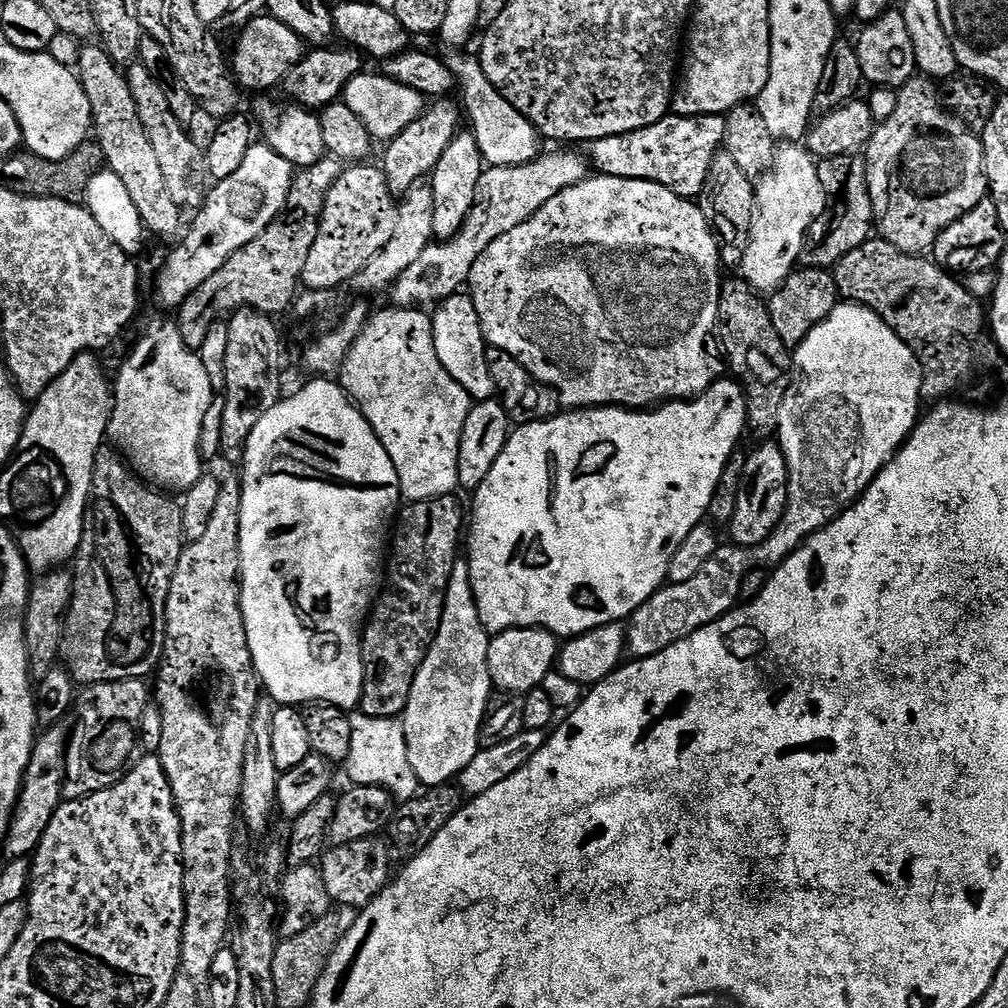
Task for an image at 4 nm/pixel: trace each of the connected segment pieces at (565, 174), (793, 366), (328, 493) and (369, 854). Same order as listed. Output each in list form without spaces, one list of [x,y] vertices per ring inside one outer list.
[[[546,152],[524,165],[485,167],[482,178],[478,178],[474,206],[468,211],[464,223],[447,242],[430,243],[422,254],[418,254],[414,266],[407,268],[391,285],[391,303],[398,308],[414,308],[435,305],[447,296],[457,295],[467,285],[474,262],[478,262],[490,242],[502,238],[502,234],[538,214],[538,210],[562,190],[588,179],[590,164],[581,153],[580,157],[576,152]]]
[[[841,302],[837,304],[836,309],[830,314],[830,318],[826,318],[821,324],[814,326],[814,330],[810,330],[810,334],[794,349],[790,356],[790,383],[786,398],[782,402],[780,430],[778,433],[778,447],[782,449],[785,458],[788,459],[788,505],[784,511],[784,517],[781,518],[778,526],[774,530],[774,534],[770,534],[770,538],[766,538],[766,542],[762,542],[753,548],[743,548],[741,544],[735,542],[725,543],[723,546],[717,548],[714,558],[710,558],[710,562],[706,562],[706,566],[702,566],[702,570],[698,570],[698,574],[694,574],[694,578],[690,578],[690,582],[669,583],[667,586],[658,589],[630,617],[630,623],[626,628],[627,651],[636,658],[653,656],[662,650],[666,650],[666,646],[670,646],[674,642],[678,642],[682,638],[694,634],[694,630],[698,630],[702,626],[714,622],[719,616],[725,616],[726,613],[737,607],[738,601],[742,596],[740,587],[743,584],[743,580],[751,571],[754,571],[756,568],[775,569],[777,564],[783,562],[791,552],[796,551],[804,541],[812,537],[818,530],[825,528],[830,521],[837,520],[847,508],[852,507],[864,495],[865,490],[874,482],[874,478],[879,472],[896,457],[897,450],[908,441],[908,435],[915,430],[916,422],[922,415],[920,400],[922,401],[923,390],[924,372],[920,369],[918,358],[912,353],[912,348],[906,346],[906,342],[902,342],[902,338],[898,338],[898,334],[894,334],[894,330],[890,330],[890,326],[886,326],[886,322],[882,317],[874,310],[870,310],[865,304],[855,302]]]
[[[312,378],[312,381],[305,388],[298,389],[293,396],[285,395],[269,412],[262,414],[258,426],[254,426],[254,430],[244,447],[243,468],[244,484],[242,483],[240,488],[240,497],[242,498],[242,510],[240,511],[240,609],[244,615],[246,638],[250,646],[252,665],[256,667],[256,674],[260,677],[263,691],[271,696],[277,705],[280,706],[312,706],[319,702],[321,704],[333,704],[335,708],[343,708],[345,710],[355,709],[359,705],[360,696],[364,692],[364,646],[362,643],[362,633],[365,623],[382,591],[382,581],[386,576],[386,553],[390,548],[390,533],[393,531],[394,521],[397,519],[398,509],[402,504],[398,470],[394,470],[394,462],[390,462],[390,454],[386,454],[386,446],[382,446],[378,434],[374,434],[368,419],[352,403],[348,393],[332,378]]]
[[[384,838],[359,840],[349,844],[329,847],[318,861],[326,892],[337,905],[357,910],[365,908],[381,892],[394,875],[392,852],[389,841]]]

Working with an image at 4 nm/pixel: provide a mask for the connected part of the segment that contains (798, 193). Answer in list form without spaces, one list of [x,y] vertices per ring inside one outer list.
[[[788,142],[777,151],[771,168],[755,185],[756,209],[748,235],[748,245],[740,265],[741,277],[753,291],[768,294],[778,289],[800,264],[810,226],[822,214],[826,190],[818,182],[817,161],[807,147]]]

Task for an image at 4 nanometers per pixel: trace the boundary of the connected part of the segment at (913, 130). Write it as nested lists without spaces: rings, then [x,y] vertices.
[[[923,74],[907,80],[896,92],[894,114],[877,123],[876,133],[870,138],[866,149],[868,193],[879,239],[912,256],[927,253],[936,245],[940,232],[946,226],[956,222],[962,214],[978,206],[978,202],[988,196],[983,139],[959,115],[940,105],[940,92],[932,84],[935,83]]]

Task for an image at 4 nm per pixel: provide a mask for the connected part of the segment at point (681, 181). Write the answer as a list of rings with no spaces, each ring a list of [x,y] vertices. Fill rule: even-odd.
[[[669,114],[642,130],[591,141],[587,145],[586,156],[597,173],[623,180],[654,182],[679,196],[696,198],[705,191],[710,166],[724,148],[725,134],[726,119],[723,115]]]

